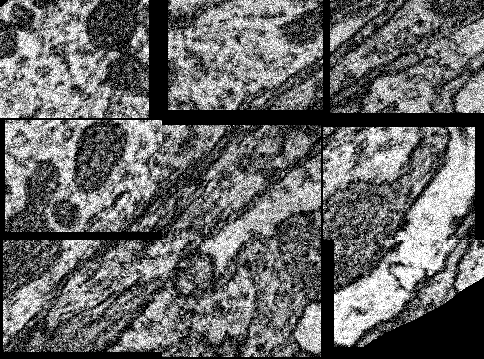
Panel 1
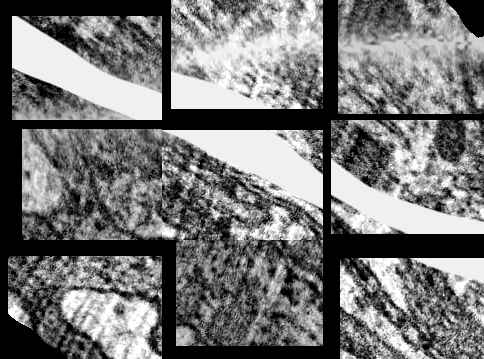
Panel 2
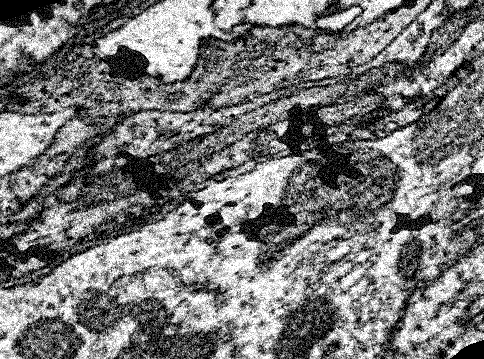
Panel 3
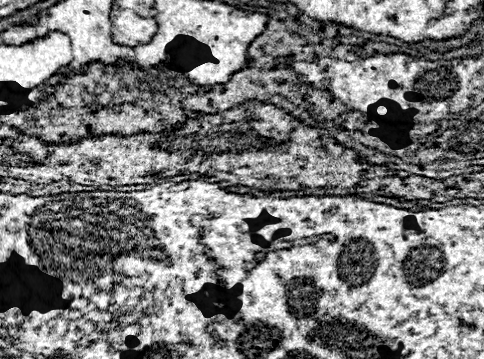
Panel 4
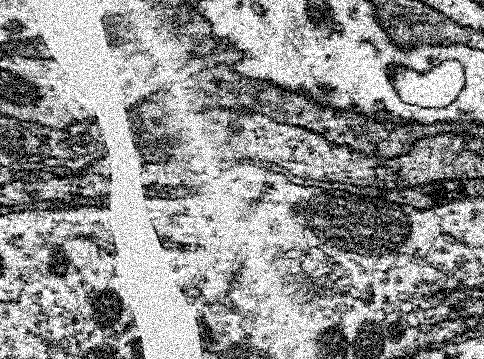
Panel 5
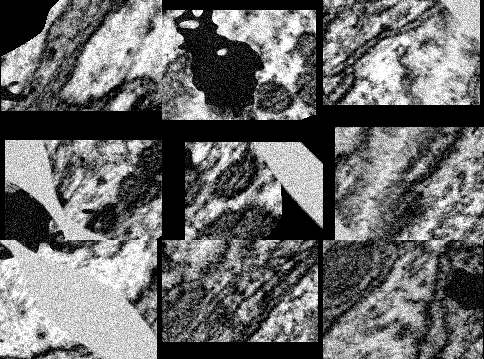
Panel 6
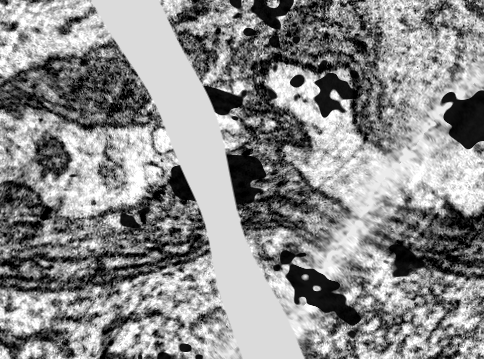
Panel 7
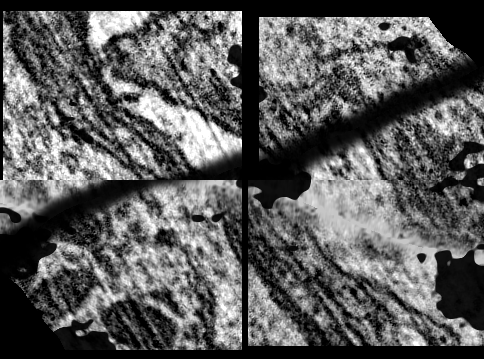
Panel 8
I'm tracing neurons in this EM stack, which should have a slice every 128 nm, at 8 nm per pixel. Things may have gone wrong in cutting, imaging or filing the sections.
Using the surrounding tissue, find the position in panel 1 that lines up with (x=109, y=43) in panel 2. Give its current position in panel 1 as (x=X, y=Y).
(x=106, y=287)

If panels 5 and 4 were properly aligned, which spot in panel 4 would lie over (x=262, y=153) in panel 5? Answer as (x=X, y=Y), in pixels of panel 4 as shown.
(x=177, y=171)

